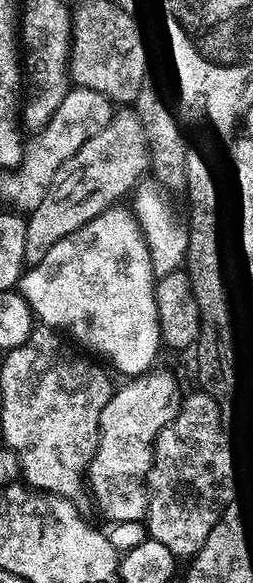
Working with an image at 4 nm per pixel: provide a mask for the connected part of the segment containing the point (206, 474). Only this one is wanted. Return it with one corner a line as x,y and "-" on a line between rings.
194,392
182,399
177,417
155,437
154,464
149,473
149,486
157,491
161,502
152,501
145,515
145,523
151,529
150,537
165,544
169,552
187,560
199,553
209,532
219,523
224,510
235,499
235,456
231,452
231,442
223,431
224,413
215,398
202,392

